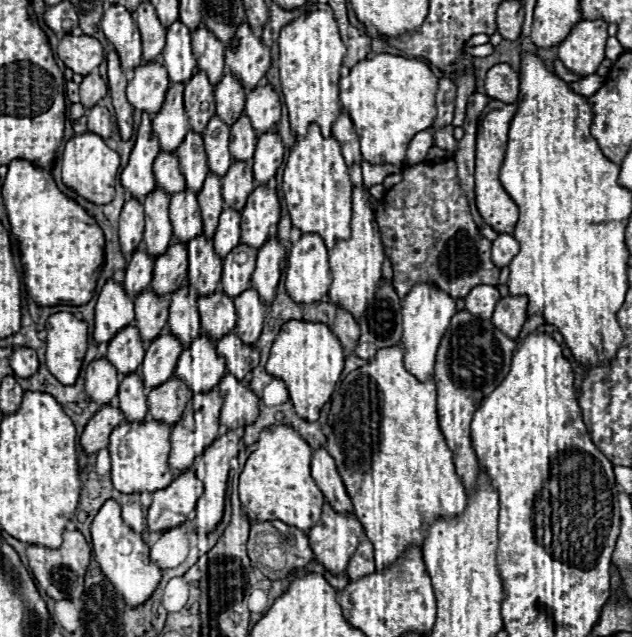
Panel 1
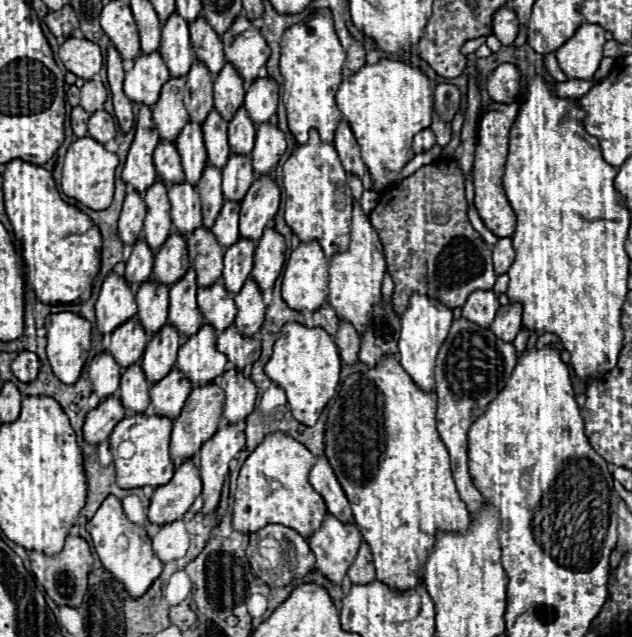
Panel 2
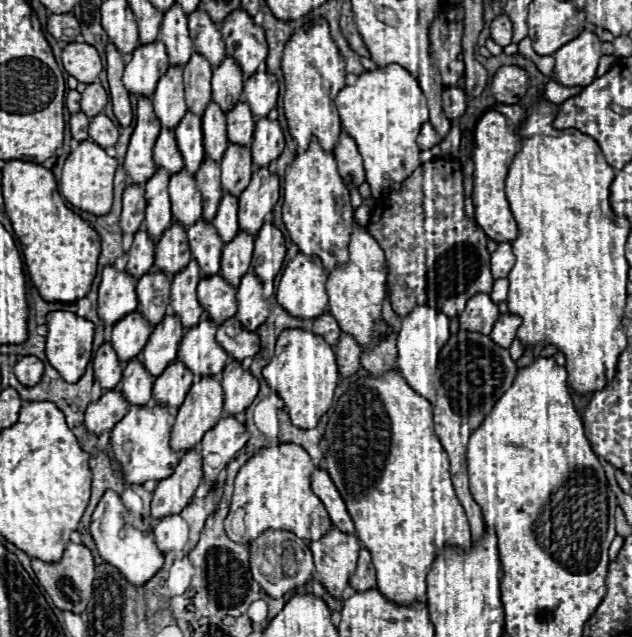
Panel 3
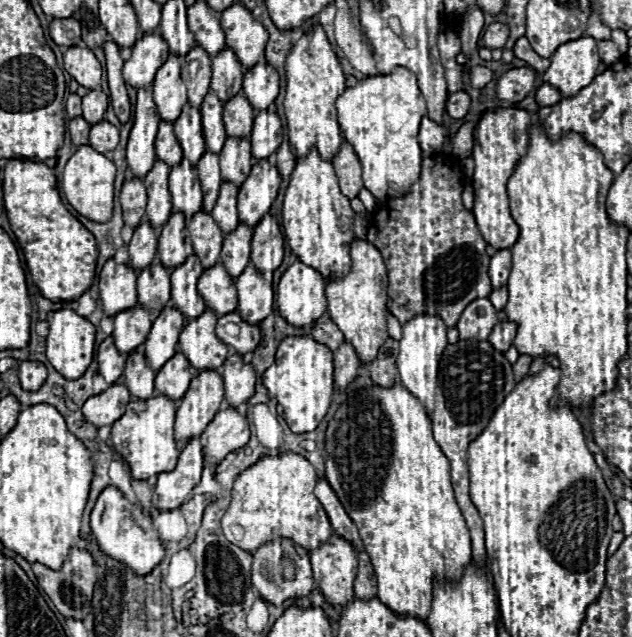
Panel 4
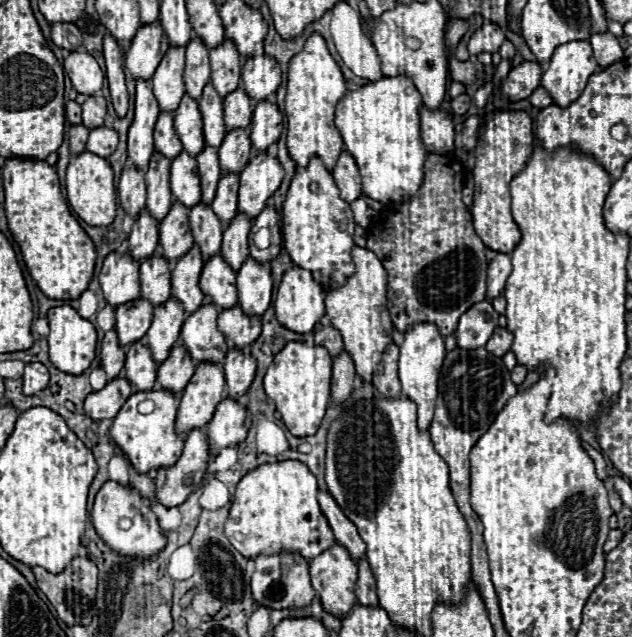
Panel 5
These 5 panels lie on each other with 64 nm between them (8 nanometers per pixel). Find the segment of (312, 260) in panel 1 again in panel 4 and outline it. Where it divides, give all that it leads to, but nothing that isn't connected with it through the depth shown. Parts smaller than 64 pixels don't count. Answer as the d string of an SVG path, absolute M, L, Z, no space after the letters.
M296 260L282 274L276 294L280 314L294 326L314 324L326 312L326 280L318 270Z

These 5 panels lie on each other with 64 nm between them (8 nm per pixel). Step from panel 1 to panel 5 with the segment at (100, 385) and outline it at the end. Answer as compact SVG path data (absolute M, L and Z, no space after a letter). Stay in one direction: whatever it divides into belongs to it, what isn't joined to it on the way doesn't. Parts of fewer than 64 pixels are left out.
M114 330L106 332L102 346L100 346L100 366L108 374L108 380L118 378L120 370L124 368L124 360L126 360L126 350L118 346L116 332Z

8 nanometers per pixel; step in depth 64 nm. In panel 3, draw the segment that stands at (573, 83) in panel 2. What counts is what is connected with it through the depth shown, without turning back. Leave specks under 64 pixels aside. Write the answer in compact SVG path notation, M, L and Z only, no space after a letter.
M548 82L542 91L543 96L546 96L546 100L554 102L554 104L562 104L566 98L572 98L574 94L580 94L584 90L584 86L562 86L558 82Z

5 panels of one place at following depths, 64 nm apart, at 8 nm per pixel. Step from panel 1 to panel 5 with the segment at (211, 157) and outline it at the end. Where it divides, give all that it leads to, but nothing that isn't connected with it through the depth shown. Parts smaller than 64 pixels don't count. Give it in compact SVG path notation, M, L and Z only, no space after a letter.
M208 84L202 92L202 98L198 100L202 120L204 120L204 140L208 146L218 148L226 136L224 128L224 112L222 112L222 98L218 92Z

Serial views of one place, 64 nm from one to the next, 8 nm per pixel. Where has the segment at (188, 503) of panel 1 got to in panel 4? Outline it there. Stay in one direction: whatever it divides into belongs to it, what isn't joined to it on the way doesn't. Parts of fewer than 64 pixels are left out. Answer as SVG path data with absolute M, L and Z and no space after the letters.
M194 438L182 450L178 464L172 472L160 474L158 484L154 488L152 504L158 510L176 510L180 508L192 494L194 486L200 482L200 474L204 468L204 450L200 438Z

